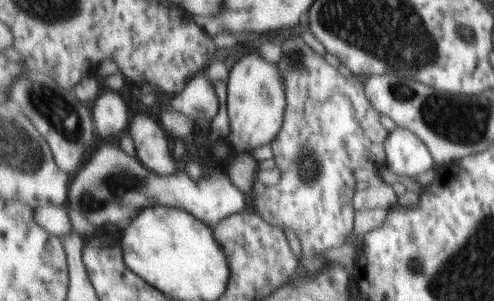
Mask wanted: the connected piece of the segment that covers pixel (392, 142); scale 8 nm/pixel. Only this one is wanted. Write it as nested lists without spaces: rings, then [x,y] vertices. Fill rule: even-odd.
[[[397,126],[384,141],[387,149],[387,167],[397,175],[425,173],[431,167],[438,168],[429,146],[413,130]]]

